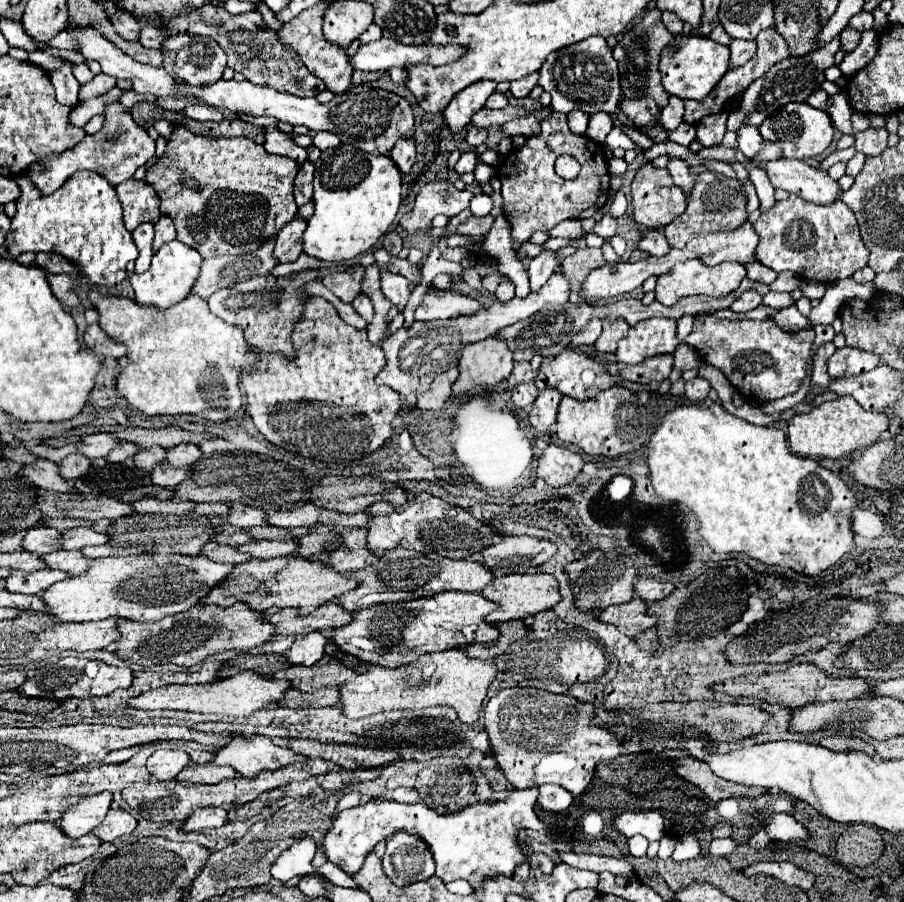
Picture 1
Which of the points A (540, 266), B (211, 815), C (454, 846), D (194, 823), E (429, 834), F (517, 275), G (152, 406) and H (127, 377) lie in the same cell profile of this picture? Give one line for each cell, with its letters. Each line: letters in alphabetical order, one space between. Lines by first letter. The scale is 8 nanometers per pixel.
A
B D
C E
F
G H

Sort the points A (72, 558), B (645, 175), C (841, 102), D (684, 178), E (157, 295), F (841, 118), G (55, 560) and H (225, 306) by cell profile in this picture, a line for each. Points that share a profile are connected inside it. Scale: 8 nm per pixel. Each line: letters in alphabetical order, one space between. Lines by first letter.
A G
B
C F
D
E
H

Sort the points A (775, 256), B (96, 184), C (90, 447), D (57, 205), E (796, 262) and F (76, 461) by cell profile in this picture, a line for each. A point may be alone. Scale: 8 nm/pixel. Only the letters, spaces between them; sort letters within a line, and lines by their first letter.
A E
B D
C
F

